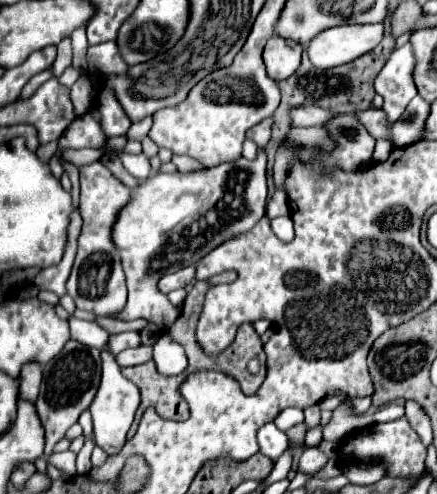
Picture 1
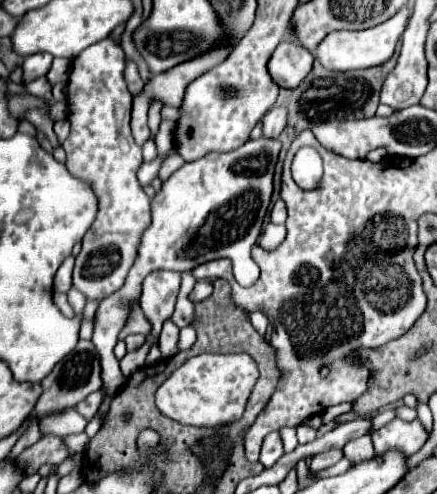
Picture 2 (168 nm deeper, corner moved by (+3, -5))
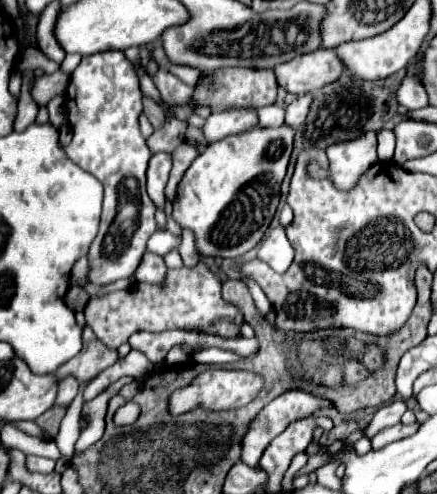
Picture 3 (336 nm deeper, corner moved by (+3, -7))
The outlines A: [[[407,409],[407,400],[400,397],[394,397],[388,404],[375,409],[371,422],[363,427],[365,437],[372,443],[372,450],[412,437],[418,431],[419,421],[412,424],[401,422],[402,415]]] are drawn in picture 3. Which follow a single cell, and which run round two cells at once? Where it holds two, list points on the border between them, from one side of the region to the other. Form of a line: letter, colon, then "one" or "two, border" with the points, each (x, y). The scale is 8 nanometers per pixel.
A: two, border (400, 422), (382, 428), (370, 440)

